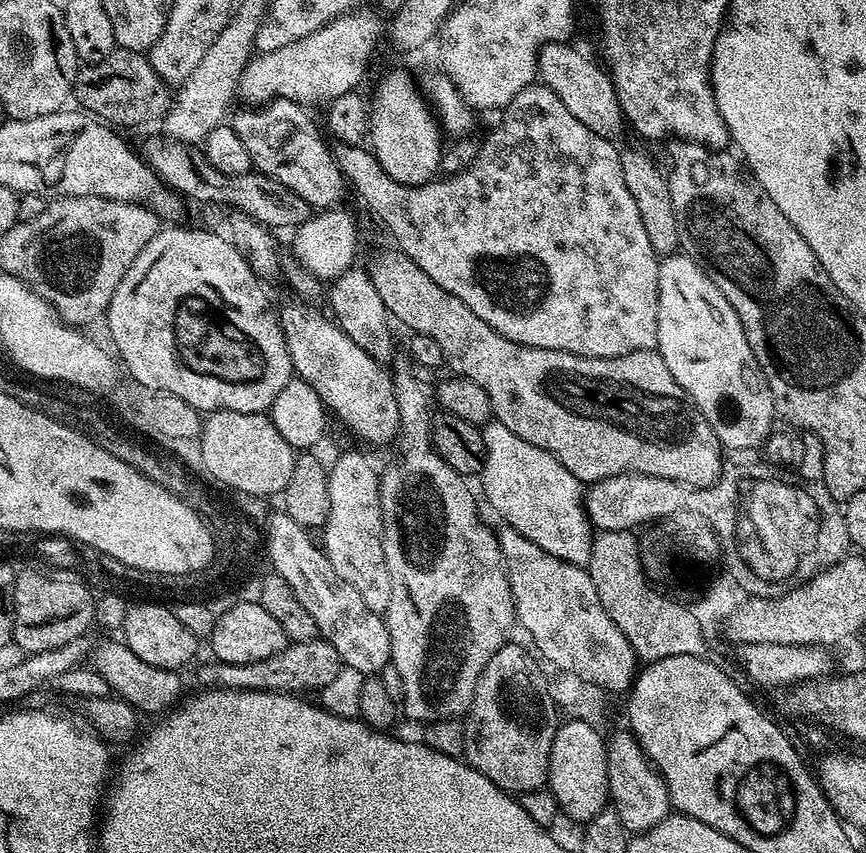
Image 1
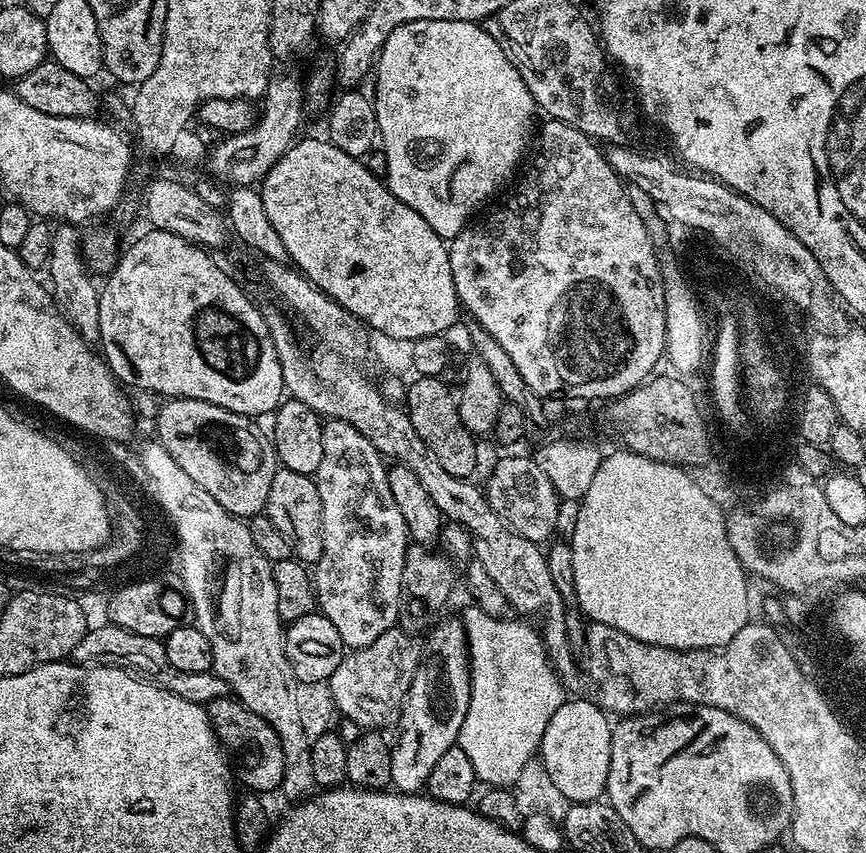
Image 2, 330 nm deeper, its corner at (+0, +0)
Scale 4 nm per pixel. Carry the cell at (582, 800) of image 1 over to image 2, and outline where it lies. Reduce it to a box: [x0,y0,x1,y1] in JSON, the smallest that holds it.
[538,698,613,804]

